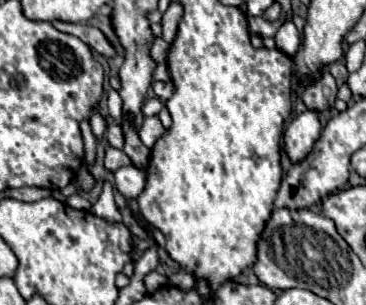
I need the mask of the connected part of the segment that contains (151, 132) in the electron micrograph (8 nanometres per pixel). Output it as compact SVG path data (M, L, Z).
M157 116L145 118L143 128L139 130L139 136L141 136L141 140L143 140L143 144L145 144L147 148L153 148L153 144L155 144L163 134L165 134L165 130L163 130L163 126L161 126L161 122L159 122Z

